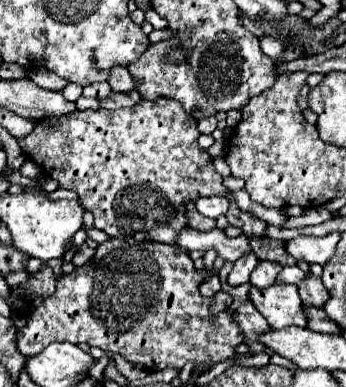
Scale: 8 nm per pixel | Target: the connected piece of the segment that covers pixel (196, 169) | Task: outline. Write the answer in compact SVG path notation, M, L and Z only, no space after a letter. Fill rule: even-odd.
M160 98L160 100L140 100L140 102L138 102L136 106L132 106L132 108L120 108L120 110L106 110L106 108L100 108L100 110L74 110L74 112L68 114L68 116L60 116L60 118L56 118L56 116L54 116L54 118L42 118L42 120L36 120L36 122L34 122L34 130L32 130L28 136L20 138L18 144L20 144L22 152L24 152L32 162L36 162L36 164L42 166L44 174L48 174L50 178L54 178L54 180L60 184L60 188L68 188L68 190L74 190L74 192L78 194L80 204L82 204L86 210L90 210L90 212L94 214L94 228L104 230L110 238L134 238L136 242L176 244L176 236L180 236L180 232L188 226L186 202L194 202L194 200L198 200L200 196L214 196L214 194L220 194L220 196L232 194L232 198L236 200L236 204L238 204L240 210L254 214L256 218L264 220L264 222L270 224L270 226L282 226L284 220L286 220L286 216L280 216L280 210L274 210L274 208L268 210L268 208L264 208L264 206L260 206L260 204L256 204L256 210L254 210L254 202L252 202L252 198L248 196L246 190L228 190L228 188L224 188L222 176L214 170L212 156L210 156L208 152L204 152L204 150L198 148L198 142L196 142L198 136L200 136L200 132L198 132L198 128L196 128L196 120L184 112L182 104L176 104L176 100Z

